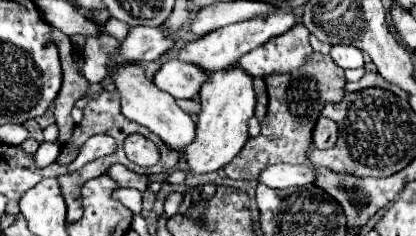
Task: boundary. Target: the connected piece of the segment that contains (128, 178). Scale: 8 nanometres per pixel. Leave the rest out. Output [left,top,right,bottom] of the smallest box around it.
[106,164,150,192]

